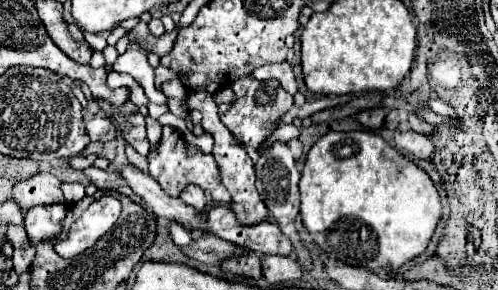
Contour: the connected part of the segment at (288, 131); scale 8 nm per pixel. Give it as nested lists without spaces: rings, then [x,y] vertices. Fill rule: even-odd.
[[[285,124],[278,127],[278,129],[268,137],[268,144],[275,140],[280,140],[282,142],[289,142],[292,139],[298,138],[300,136],[301,129],[297,128],[293,124]]]

